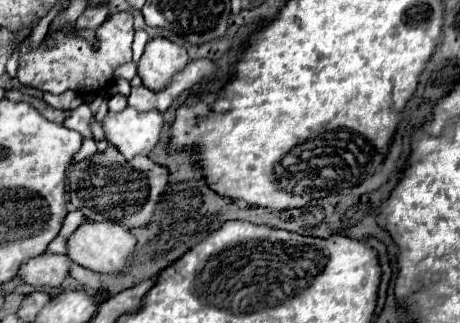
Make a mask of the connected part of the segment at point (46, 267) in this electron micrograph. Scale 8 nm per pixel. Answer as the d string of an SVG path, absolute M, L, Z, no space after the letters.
M45 252L33 260L27 260L21 266L19 276L31 286L61 286L61 282L69 276L71 264L73 262L67 254Z

